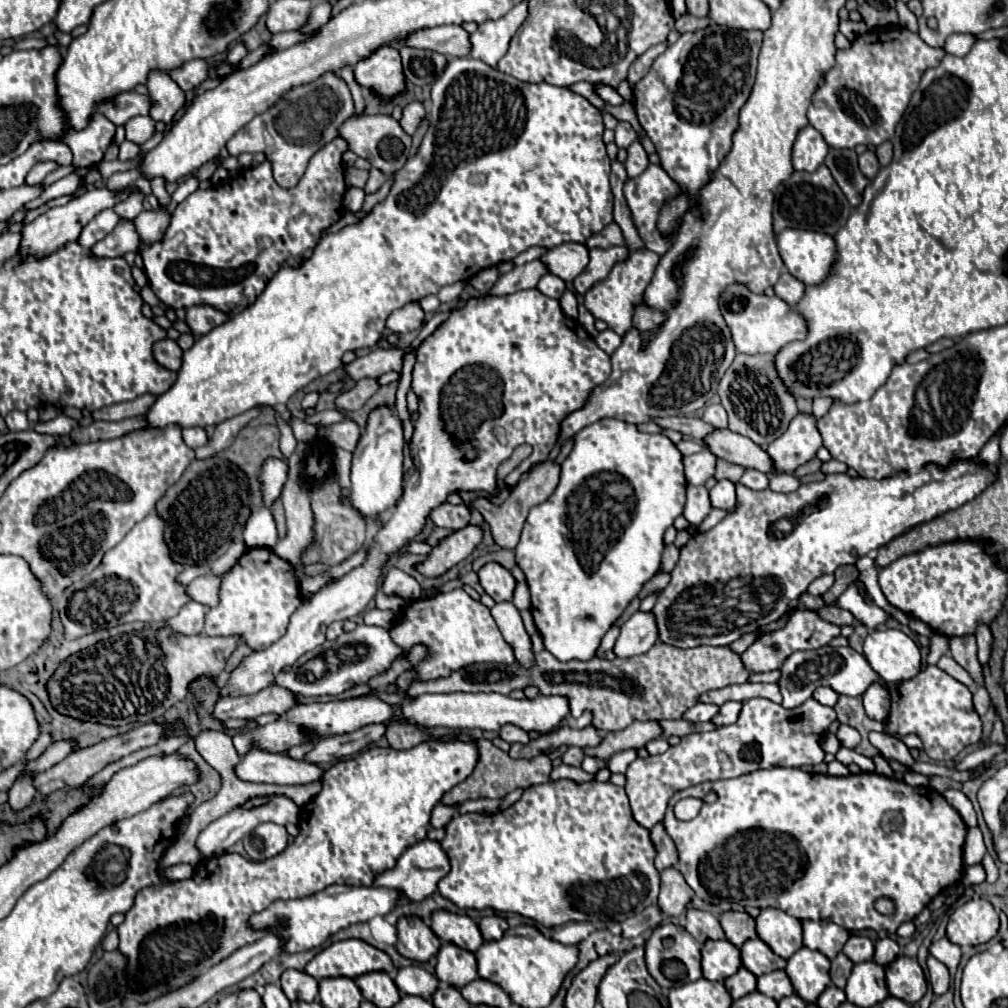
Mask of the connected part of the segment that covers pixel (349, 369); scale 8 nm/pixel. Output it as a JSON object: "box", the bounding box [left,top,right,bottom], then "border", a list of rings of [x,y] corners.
{"box":[344,348,408,380],"border":[[[388,348],[388,350],[372,350],[370,354],[364,354],[356,358],[354,362],[344,366],[344,374],[348,380],[362,380],[362,378],[378,378],[386,372],[400,370],[402,368],[402,358],[408,350],[400,348]]]}

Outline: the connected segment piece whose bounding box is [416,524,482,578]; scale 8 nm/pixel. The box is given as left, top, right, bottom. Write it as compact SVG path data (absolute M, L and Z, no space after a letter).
M468 524L460 530L454 530L450 536L442 538L440 544L432 546L428 556L420 564L416 564L416 570L424 578L438 578L452 566L466 560L480 542L482 542L482 526Z

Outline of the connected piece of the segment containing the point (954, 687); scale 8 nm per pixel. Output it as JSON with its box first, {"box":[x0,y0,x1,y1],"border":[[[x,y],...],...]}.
{"box":[884,666,984,760],"border":[[[928,666],[918,676],[900,684],[890,684],[890,716],[884,720],[884,732],[890,734],[918,734],[924,742],[924,750],[932,760],[952,760],[966,746],[978,744],[984,736],[982,720],[972,704],[972,692],[962,682],[938,666]]]}

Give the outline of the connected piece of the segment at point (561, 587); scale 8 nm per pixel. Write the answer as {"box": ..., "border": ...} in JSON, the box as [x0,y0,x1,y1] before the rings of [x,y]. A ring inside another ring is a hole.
{"box":[514,418,686,662],"border":[[[602,418],[586,428],[582,428],[576,436],[574,436],[574,448],[568,454],[568,458],[562,462],[562,472],[560,472],[560,482],[554,490],[554,494],[534,506],[528,514],[528,520],[524,524],[520,542],[514,550],[516,554],[516,564],[518,568],[526,574],[526,582],[530,586],[530,594],[532,594],[532,616],[534,616],[534,624],[542,636],[544,648],[558,660],[566,662],[566,660],[590,660],[596,654],[596,648],[602,640],[602,636],[608,632],[608,628],[620,618],[620,614],[624,612],[624,608],[630,604],[630,600],[640,592],[642,584],[652,578],[658,568],[660,568],[660,560],[662,560],[662,552],[664,552],[664,532],[666,528],[682,514],[684,510],[684,502],[686,502],[686,476],[682,472],[684,464],[682,464],[682,452],[678,450],[678,446],[666,438],[664,434],[648,434],[648,432],[640,432],[636,428],[636,424],[628,424],[624,420],[614,420],[614,418]]]}

